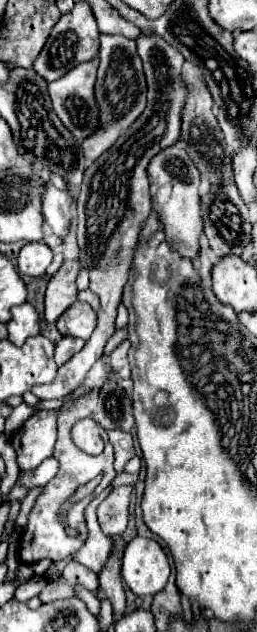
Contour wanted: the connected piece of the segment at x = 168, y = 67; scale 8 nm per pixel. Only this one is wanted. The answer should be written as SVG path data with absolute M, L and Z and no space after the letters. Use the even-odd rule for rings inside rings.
M140 35L136 37L136 45L148 83L148 105L144 113L132 123L132 127L120 135L116 145L112 145L100 159L96 159L86 169L78 197L76 235L80 247L80 263L90 273L90 289L100 297L100 309L96 311L98 325L92 337L86 341L84 349L58 369L58 375L52 383L34 385L32 393L40 399L62 399L70 395L84 381L90 367L102 357L106 341L116 331L114 321L122 289L128 281L128 271L134 253L132 249L138 243L138 235L144 227L144 221L152 211L146 167L156 153L174 145L180 139L180 115L186 97L186 89L180 81L184 57L158 35Z

